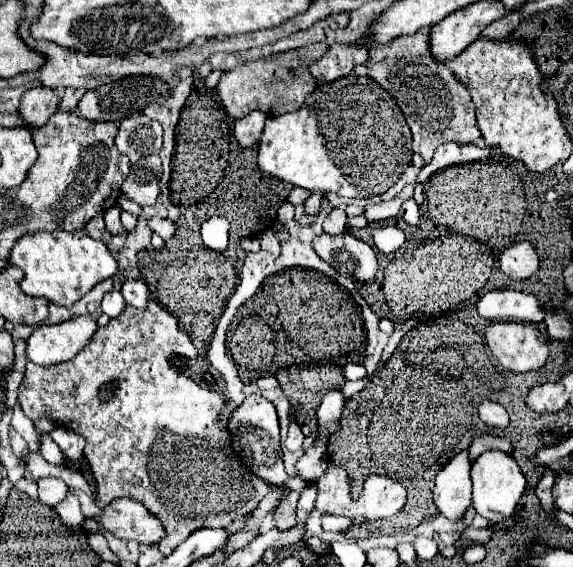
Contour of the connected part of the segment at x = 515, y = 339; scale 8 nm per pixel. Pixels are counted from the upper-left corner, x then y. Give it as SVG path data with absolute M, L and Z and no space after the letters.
M489 323L485 339L493 357L513 373L537 370L549 356L547 339L531 325Z

